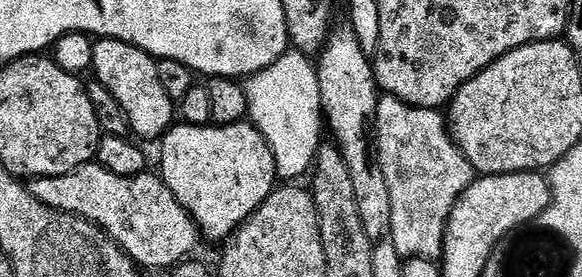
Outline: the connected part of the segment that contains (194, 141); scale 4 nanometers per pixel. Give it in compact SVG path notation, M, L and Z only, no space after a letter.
M247 121L235 125L175 123L163 134L161 144L163 182L199 224L206 240L226 242L277 188L273 151L261 131Z

